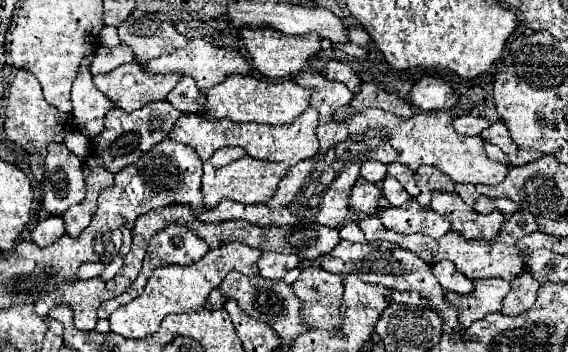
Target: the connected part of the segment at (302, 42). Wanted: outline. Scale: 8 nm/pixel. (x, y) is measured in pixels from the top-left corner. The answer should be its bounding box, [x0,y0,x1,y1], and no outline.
[241,27,321,79]

